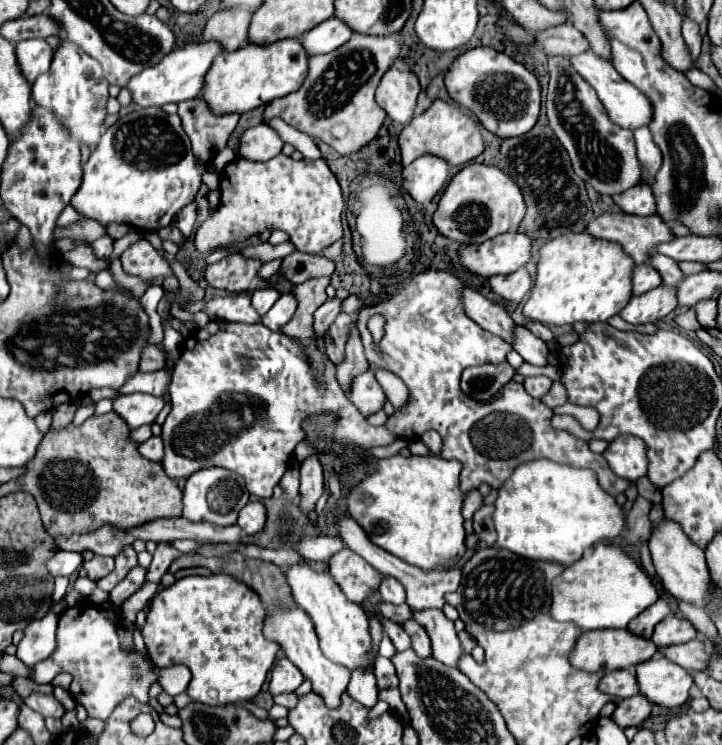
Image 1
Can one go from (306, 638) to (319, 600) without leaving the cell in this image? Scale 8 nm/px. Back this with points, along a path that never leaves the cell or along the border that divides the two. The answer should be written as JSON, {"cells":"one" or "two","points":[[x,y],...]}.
{"cells":"two","points":[[297,607],[301,607],[313,621],[323,654],[326,654],[327,658],[335,662],[335,664],[340,664],[351,671]]}

